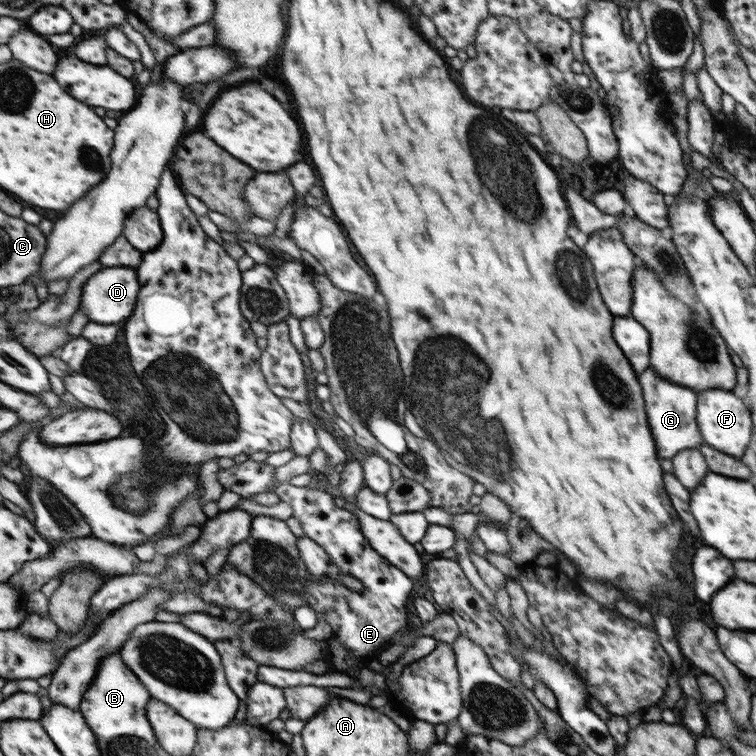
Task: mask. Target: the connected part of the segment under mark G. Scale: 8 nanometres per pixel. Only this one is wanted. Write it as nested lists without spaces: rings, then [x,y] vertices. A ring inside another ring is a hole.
[[[651,365],[637,375],[637,382],[642,390],[647,424],[649,424],[655,448],[659,448],[657,456],[670,459],[681,450],[698,448],[703,443],[703,438],[696,420],[697,392],[663,380],[652,371]]]

